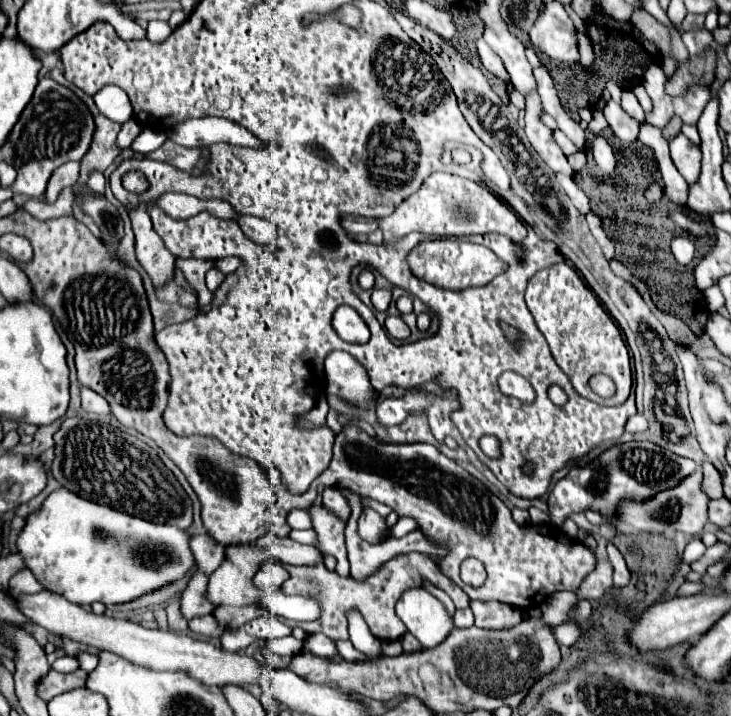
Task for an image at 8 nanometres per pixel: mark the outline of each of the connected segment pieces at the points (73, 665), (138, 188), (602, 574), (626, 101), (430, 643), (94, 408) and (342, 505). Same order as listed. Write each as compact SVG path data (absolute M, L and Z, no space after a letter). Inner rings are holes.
M62 656L62 658L58 658L58 660L52 664L52 668L58 670L58 672L74 672L74 670L80 668L80 664L78 664L78 660L72 658L72 656Z
M130 171L130 174L124 176L124 186L130 190L130 192L136 192L141 194L149 188L146 177L141 172Z
M608 560L598 562L596 568L582 580L576 595L579 599L600 600L612 588L612 566Z
M624 90L622 92L622 108L630 114L630 116L636 116L636 118L644 118L644 112L642 112L642 108L640 108L640 102L638 102L638 98L634 96L634 92L632 90Z
M424 588L406 590L396 604L396 614L424 648L438 646L454 630L446 606Z
M82 388L82 408L86 412L96 412L96 414L108 414L110 412L108 402L90 388Z
M326 488L324 490L322 504L324 504L324 508L332 511L343 521L346 521L350 516L350 506L348 506L346 498L336 488Z

